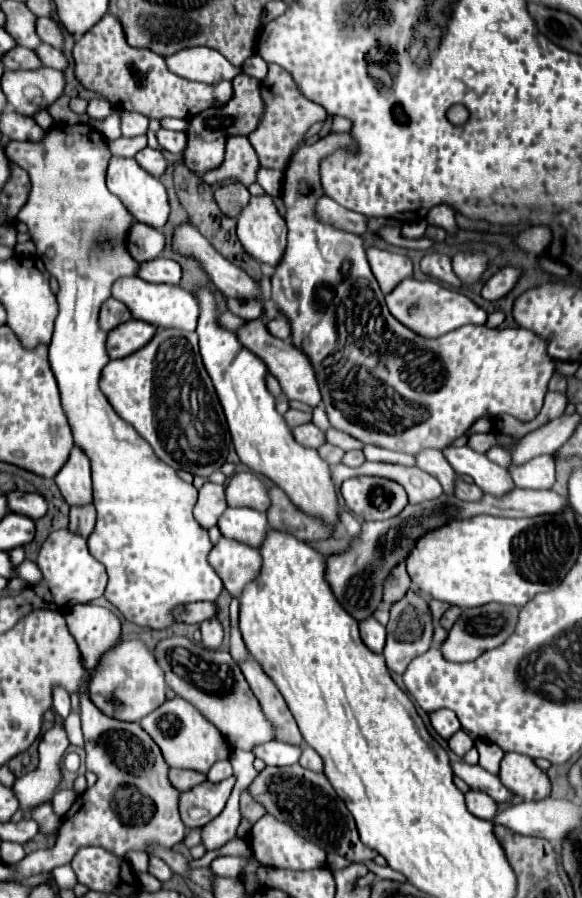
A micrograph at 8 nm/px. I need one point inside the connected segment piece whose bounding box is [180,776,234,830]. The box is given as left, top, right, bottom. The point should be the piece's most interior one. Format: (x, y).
(211, 798)

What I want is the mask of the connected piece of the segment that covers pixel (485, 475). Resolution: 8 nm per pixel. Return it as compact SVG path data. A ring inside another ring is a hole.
M446 446L442 450L450 466L458 474L468 474L474 478L476 486L480 486L482 492L490 492L494 496L506 494L508 490L514 488L512 478L508 476L506 468L500 468L492 460L488 460L486 454L472 450L470 446Z

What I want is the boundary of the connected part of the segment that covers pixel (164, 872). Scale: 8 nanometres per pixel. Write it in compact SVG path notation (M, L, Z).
M156 856L150 858L150 874L156 876L160 882L168 882L172 878L172 870L168 868L168 864L164 864L164 860Z

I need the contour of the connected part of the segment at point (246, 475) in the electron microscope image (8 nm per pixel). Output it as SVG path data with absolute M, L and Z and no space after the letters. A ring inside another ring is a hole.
M238 472L226 488L226 502L228 506L250 506L266 512L270 508L270 492L264 480L254 472Z

